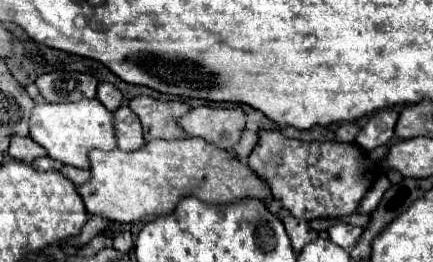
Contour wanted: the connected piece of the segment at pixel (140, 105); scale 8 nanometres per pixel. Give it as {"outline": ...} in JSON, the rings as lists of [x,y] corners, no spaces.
{"outline":[[[136,96],[128,102],[128,106],[140,118],[142,134],[146,142],[156,140],[156,138],[172,140],[172,138],[186,136],[176,124],[176,120],[190,110],[184,102],[176,102],[176,100],[162,102],[150,96]]]}

